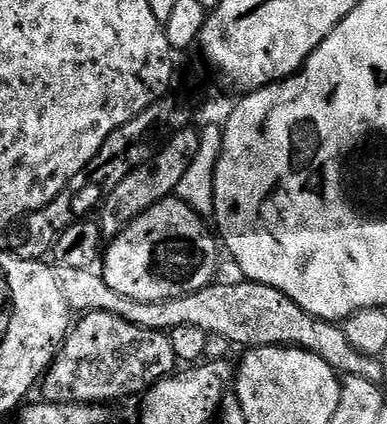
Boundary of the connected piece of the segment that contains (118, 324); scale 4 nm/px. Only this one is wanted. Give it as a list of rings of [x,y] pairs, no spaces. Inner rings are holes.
[[[109,312],[84,313],[72,325],[51,367],[41,379],[44,402],[114,403],[114,398],[142,396],[177,370],[170,337],[162,330],[137,328]]]

